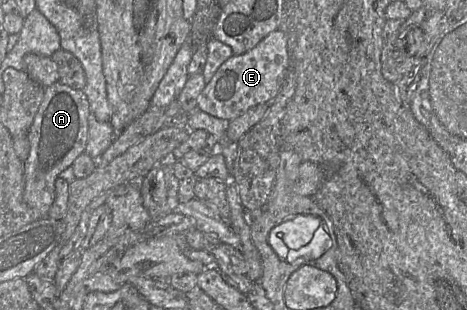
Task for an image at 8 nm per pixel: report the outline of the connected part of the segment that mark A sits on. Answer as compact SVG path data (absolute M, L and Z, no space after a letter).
M59 81L45 88L43 101L27 133L30 151L24 165L23 199L37 218L47 217L55 199L55 181L59 174L72 167L74 160L85 151L88 140L90 106L82 90Z

